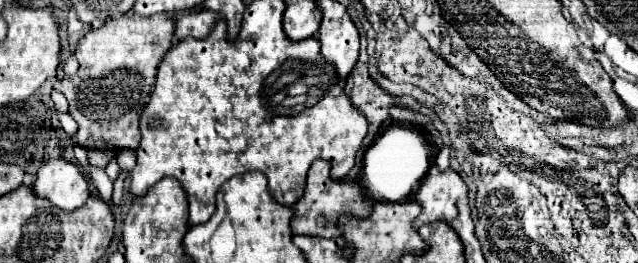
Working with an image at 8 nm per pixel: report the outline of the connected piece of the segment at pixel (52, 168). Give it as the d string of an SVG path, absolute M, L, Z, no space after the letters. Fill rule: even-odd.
M47 160L35 180L35 192L61 210L81 208L89 198L89 184L79 166L69 160Z

